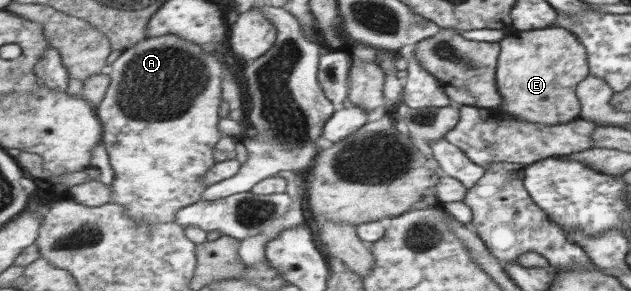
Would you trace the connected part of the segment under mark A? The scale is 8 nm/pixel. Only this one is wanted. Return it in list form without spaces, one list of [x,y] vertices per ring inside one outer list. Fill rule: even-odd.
[[[166,34],[160,37],[147,37],[140,41],[114,61],[107,71],[112,78],[107,96],[102,100],[102,103],[96,107],[99,118],[103,121],[104,133],[103,143],[106,144],[111,166],[115,169],[115,181],[112,185],[113,200],[119,205],[127,209],[127,213],[135,216],[139,221],[147,221],[147,223],[172,223],[177,221],[177,213],[200,202],[203,198],[203,193],[210,186],[204,181],[204,175],[216,165],[217,159],[215,156],[216,144],[223,138],[223,132],[219,128],[221,115],[219,114],[222,105],[222,75],[226,73],[226,65],[220,63],[222,59],[218,59],[218,55],[208,53],[202,45],[198,45],[194,41],[188,41],[183,37],[178,37],[174,34]]]

